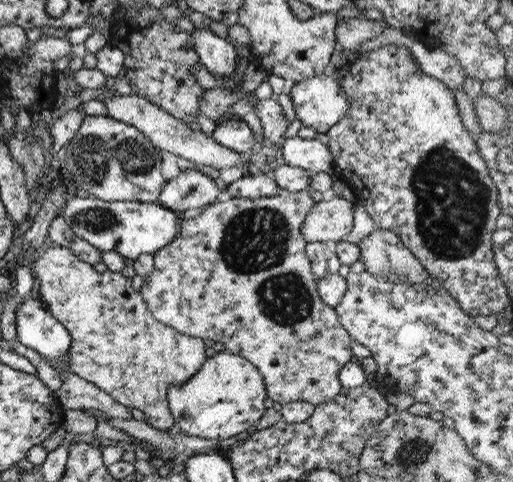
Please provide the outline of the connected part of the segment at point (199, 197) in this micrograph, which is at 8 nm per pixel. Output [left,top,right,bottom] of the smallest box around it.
[158,170,219,214]

